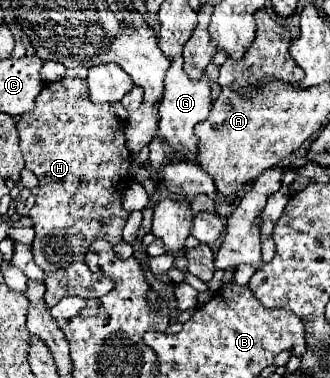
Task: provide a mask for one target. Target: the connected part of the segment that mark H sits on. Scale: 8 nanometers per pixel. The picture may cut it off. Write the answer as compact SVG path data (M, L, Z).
M84 79L46 83L36 101L36 109L20 117L18 131L26 169L38 177L40 187L28 215L36 229L34 261L46 275L46 305L52 307L68 295L102 297L114 285L108 277L88 269L84 253L96 239L118 245L130 215L122 209L122 193L130 181L130 153L124 145L122 125L112 105L96 105L88 99Z

